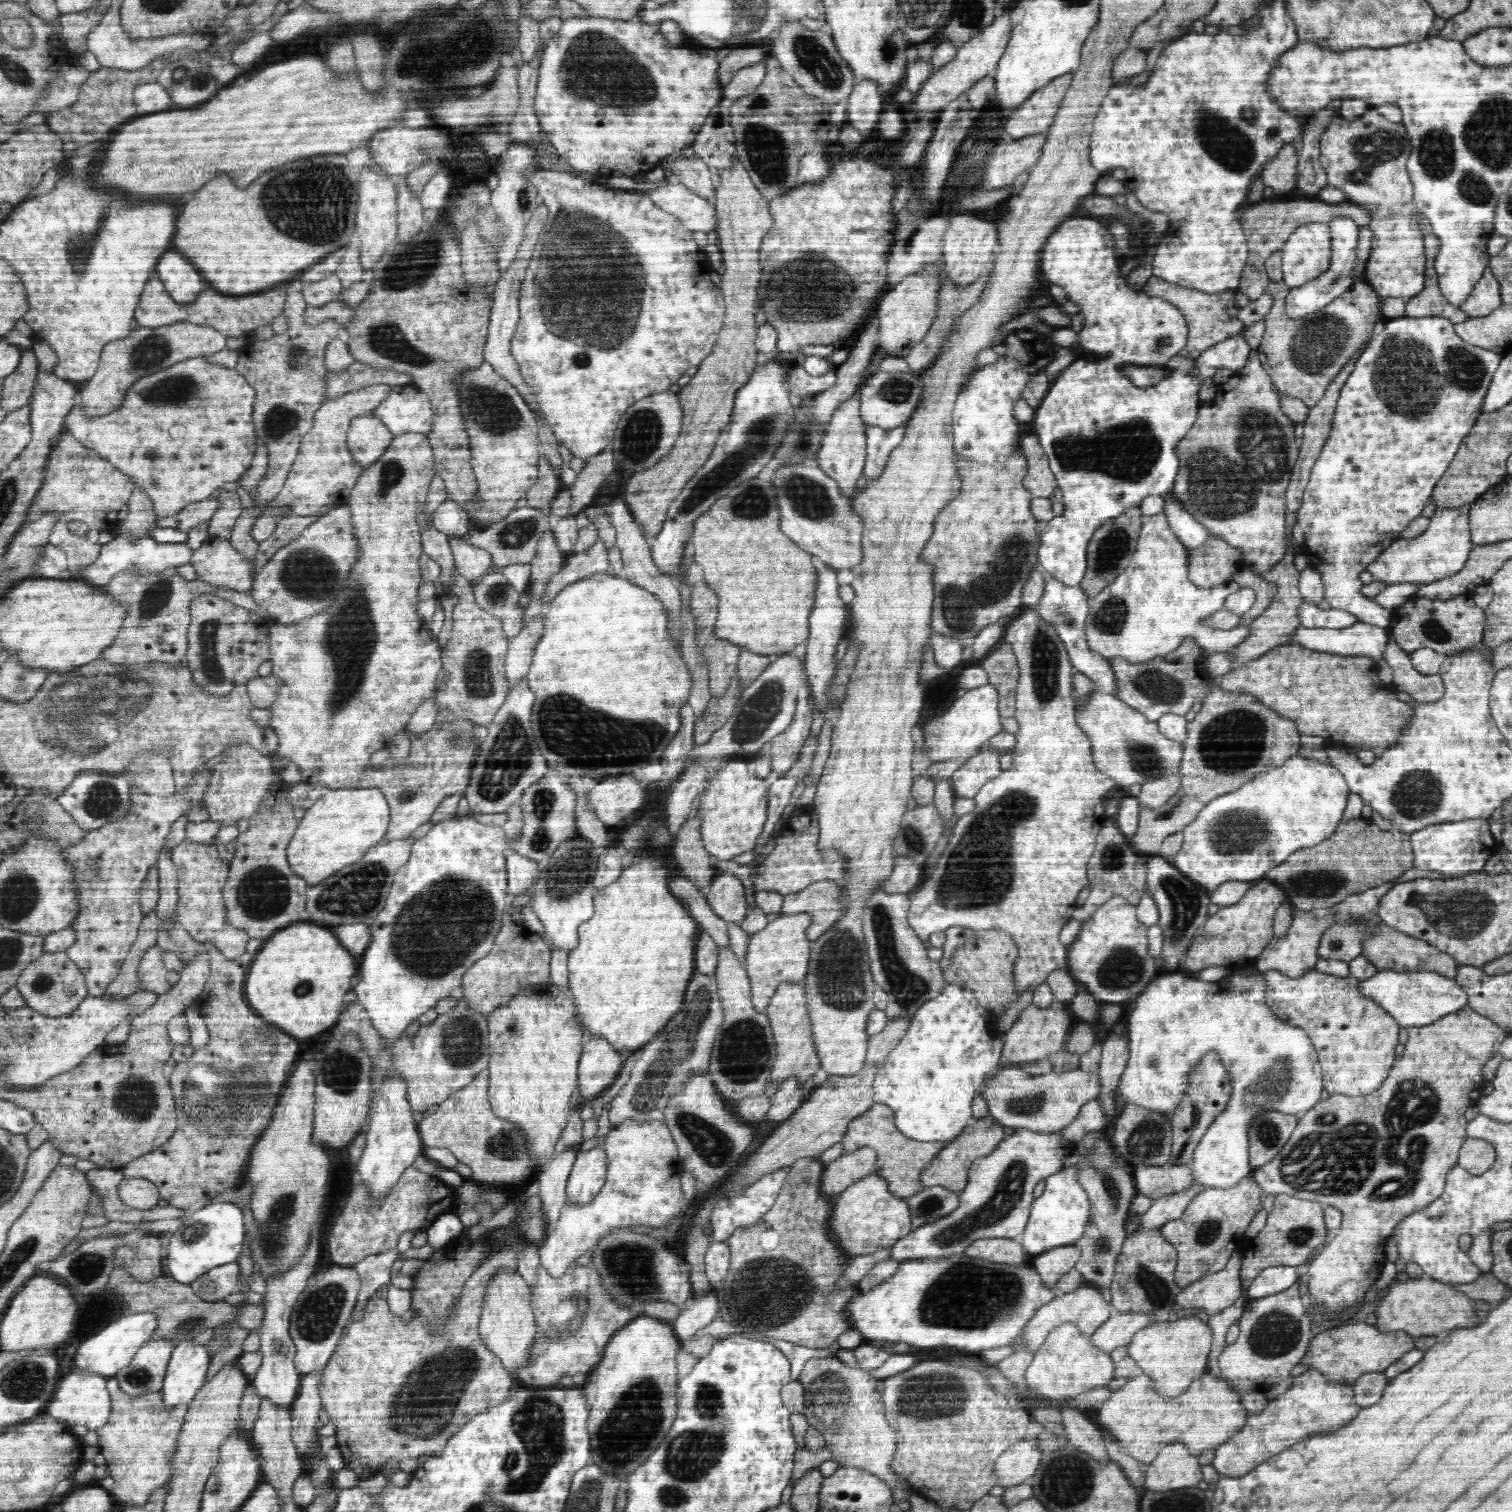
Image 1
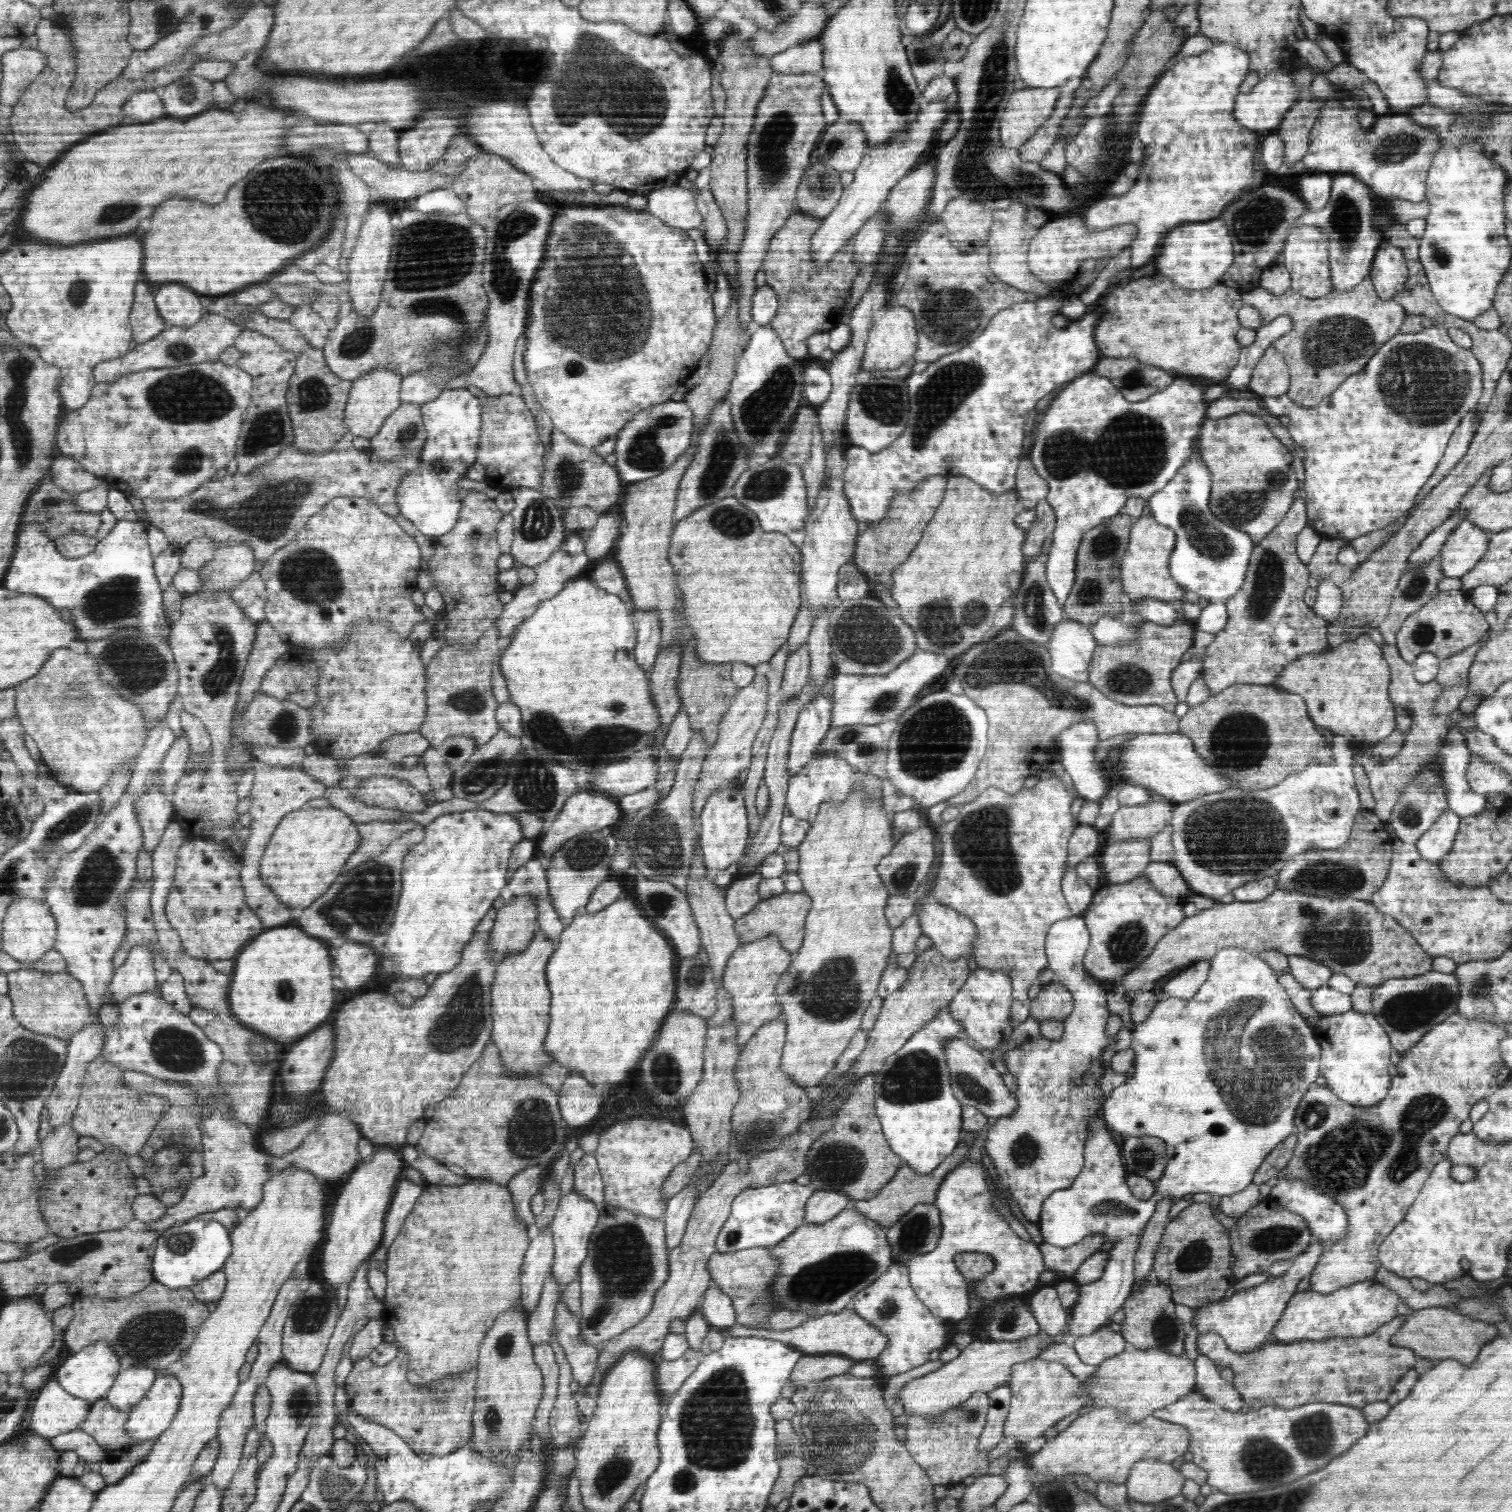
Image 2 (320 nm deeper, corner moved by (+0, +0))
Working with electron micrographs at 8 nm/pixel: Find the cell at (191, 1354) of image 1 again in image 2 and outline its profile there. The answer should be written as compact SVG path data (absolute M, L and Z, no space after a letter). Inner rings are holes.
M157 1376L146 1396L129 1410L127 1432L139 1443L160 1437L178 1412L182 1395L177 1376Z

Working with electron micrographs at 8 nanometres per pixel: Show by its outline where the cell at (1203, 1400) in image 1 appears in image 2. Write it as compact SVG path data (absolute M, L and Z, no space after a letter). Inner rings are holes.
M1115 1405L1095 1407L1085 1415L1078 1416L1071 1422L1066 1430L1058 1433L1054 1438L1046 1440L1042 1448L1027 1458L1026 1465L1035 1472L1036 1477L1031 1481L1034 1491L1037 1491L1048 1482L1048 1480L1060 1480L1061 1477L1070 1476L1088 1476L1094 1482L1100 1480L1109 1480L1114 1484L1124 1484L1131 1468L1139 1460L1144 1458L1153 1458L1156 1460L1167 1461L1172 1463L1179 1456L1187 1456L1190 1451L1191 1434L1188 1433L1183 1425L1172 1424L1171 1422L1160 1420L1152 1415L1147 1416L1144 1420L1134 1421L1127 1420L1126 1411L1116 1408Z

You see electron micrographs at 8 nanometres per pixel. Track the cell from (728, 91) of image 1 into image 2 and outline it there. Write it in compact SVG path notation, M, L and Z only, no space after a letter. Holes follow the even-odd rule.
M818 38L809 39L770 57L770 67L775 73L816 73L823 67L824 47Z

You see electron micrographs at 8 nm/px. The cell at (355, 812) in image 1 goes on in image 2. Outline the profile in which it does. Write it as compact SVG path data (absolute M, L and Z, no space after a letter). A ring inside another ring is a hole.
M303 808L280 821L261 858L259 875L270 885L282 904L290 908L308 908L342 874L342 870L360 842L357 824L336 808Z

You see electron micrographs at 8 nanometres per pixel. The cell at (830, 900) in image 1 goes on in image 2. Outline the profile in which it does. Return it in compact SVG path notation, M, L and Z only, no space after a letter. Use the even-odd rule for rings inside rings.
M786 892L775 897L761 900L750 912L743 917L734 919L734 927L742 945L761 937L778 936L779 943L788 950L788 953L797 953L802 947L804 925L810 910L812 899L804 892Z

